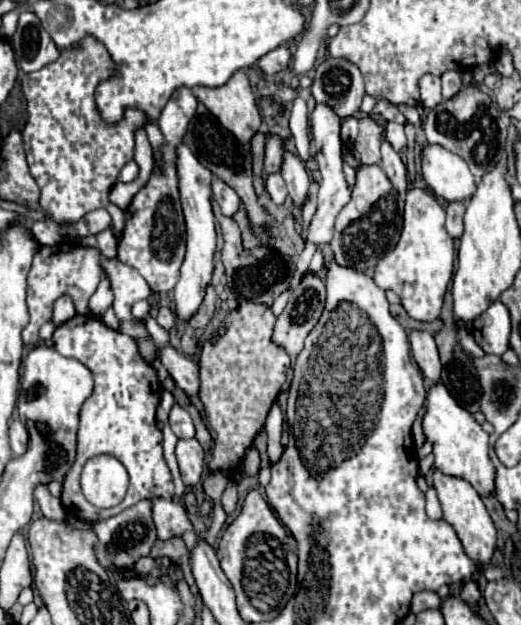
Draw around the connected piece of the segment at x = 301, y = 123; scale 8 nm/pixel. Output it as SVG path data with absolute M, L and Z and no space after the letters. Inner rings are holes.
M301 97L295 99L293 103L293 111L291 111L291 121L289 121L291 133L295 137L295 145L299 151L301 159L307 159L309 153L309 141L307 141L307 129L309 129L309 113L307 113L307 105Z

